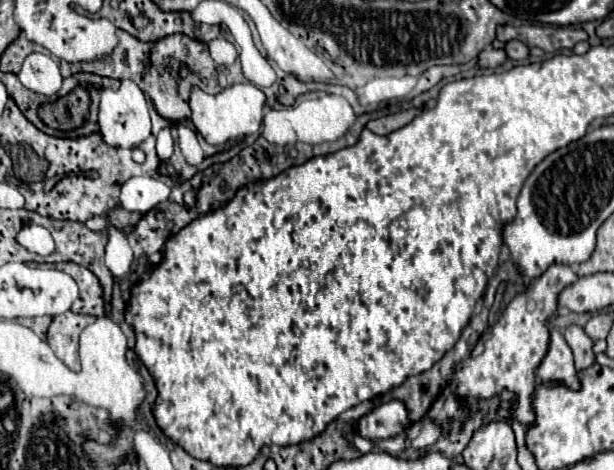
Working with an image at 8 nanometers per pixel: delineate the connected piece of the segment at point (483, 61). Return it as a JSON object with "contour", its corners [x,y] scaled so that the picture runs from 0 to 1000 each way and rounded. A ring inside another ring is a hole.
{"contour":[[[803,98],[790,102],[790,106],[780,115],[780,136],[783,136],[783,145],[800,145],[800,149],[806,149],[806,145],[813,145],[816,136],[822,136],[822,128],[826,128],[822,111],[819,111],[819,106],[809,106],[809,102],[803,102]]]}

